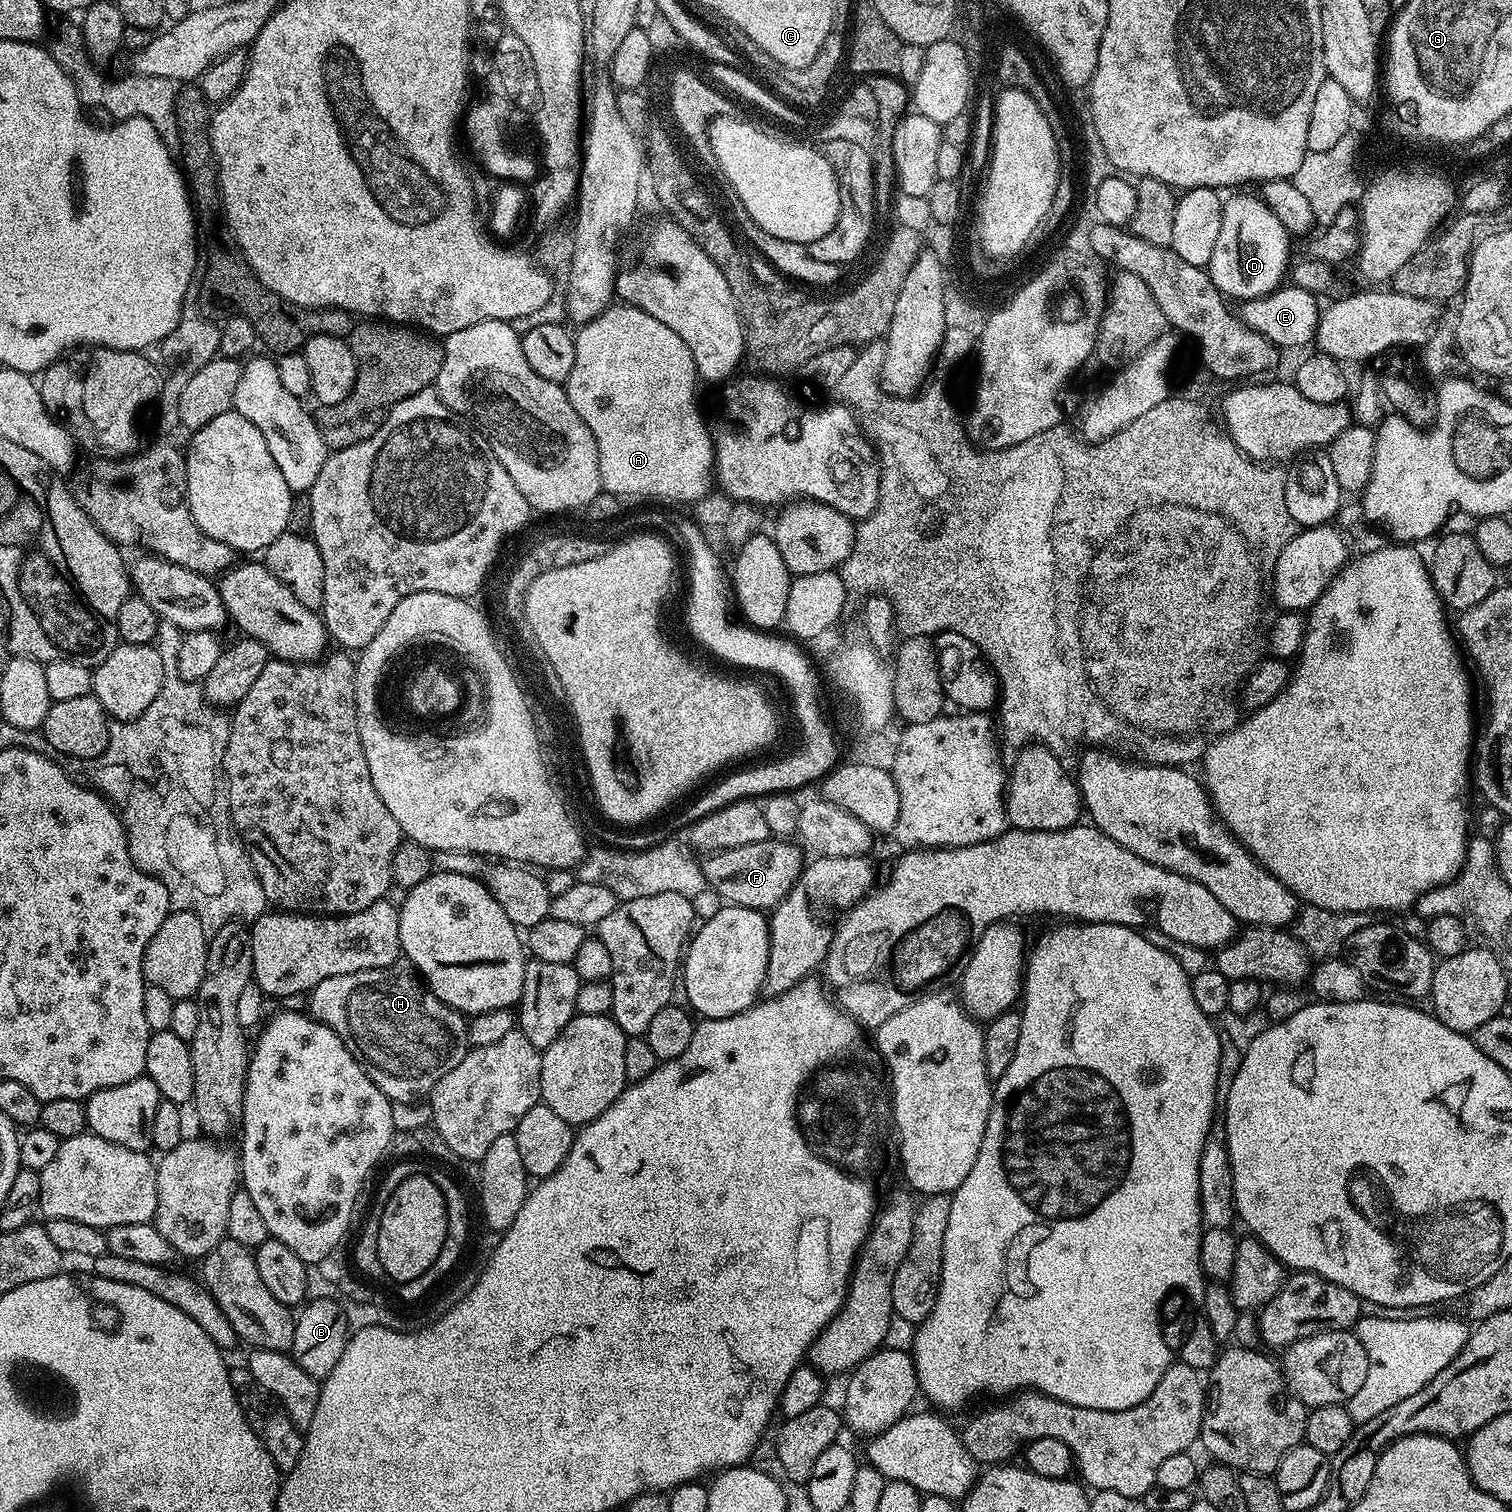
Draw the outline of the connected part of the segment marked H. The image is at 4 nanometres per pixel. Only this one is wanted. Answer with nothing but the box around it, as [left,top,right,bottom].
[306,958,470,1105]

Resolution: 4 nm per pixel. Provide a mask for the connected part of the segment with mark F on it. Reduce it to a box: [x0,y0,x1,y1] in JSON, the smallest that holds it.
[703,838,806,910]

